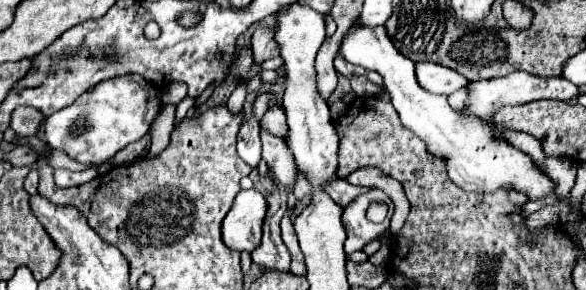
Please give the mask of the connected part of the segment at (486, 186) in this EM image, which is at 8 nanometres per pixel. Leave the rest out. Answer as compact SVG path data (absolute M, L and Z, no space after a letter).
M355 19L347 35L343 37L339 53L345 61L363 69L373 69L383 77L385 89L391 97L395 111L399 113L401 123L409 127L417 137L421 137L431 153L445 157L447 173L451 181L461 189L495 191L497 187L505 185L515 191L523 191L531 201L553 193L553 181L535 167L533 159L527 153L515 149L507 141L497 141L493 129L485 121L479 121L479 117L465 117L459 111L451 109L445 95L433 95L423 91L415 79L415 61L395 49L383 25L365 27Z

